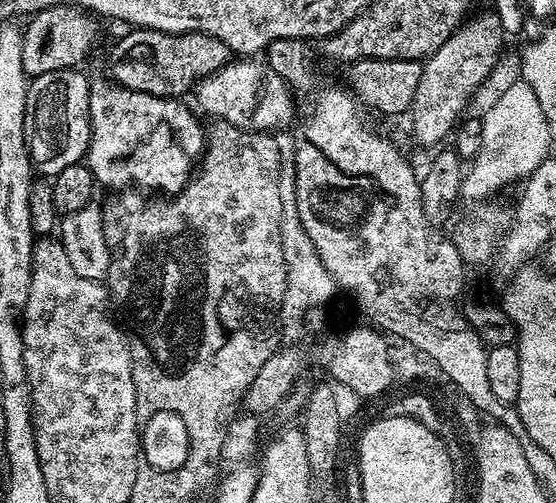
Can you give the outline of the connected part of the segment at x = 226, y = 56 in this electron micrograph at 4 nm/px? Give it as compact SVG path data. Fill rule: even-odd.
M142 29L128 30L128 35L111 51L110 78L130 91L140 91L146 95L158 95L160 97L183 97L206 78L214 74L233 59L233 52L217 37L202 35L199 31L190 31L180 35L170 35L164 31L145 31Z

